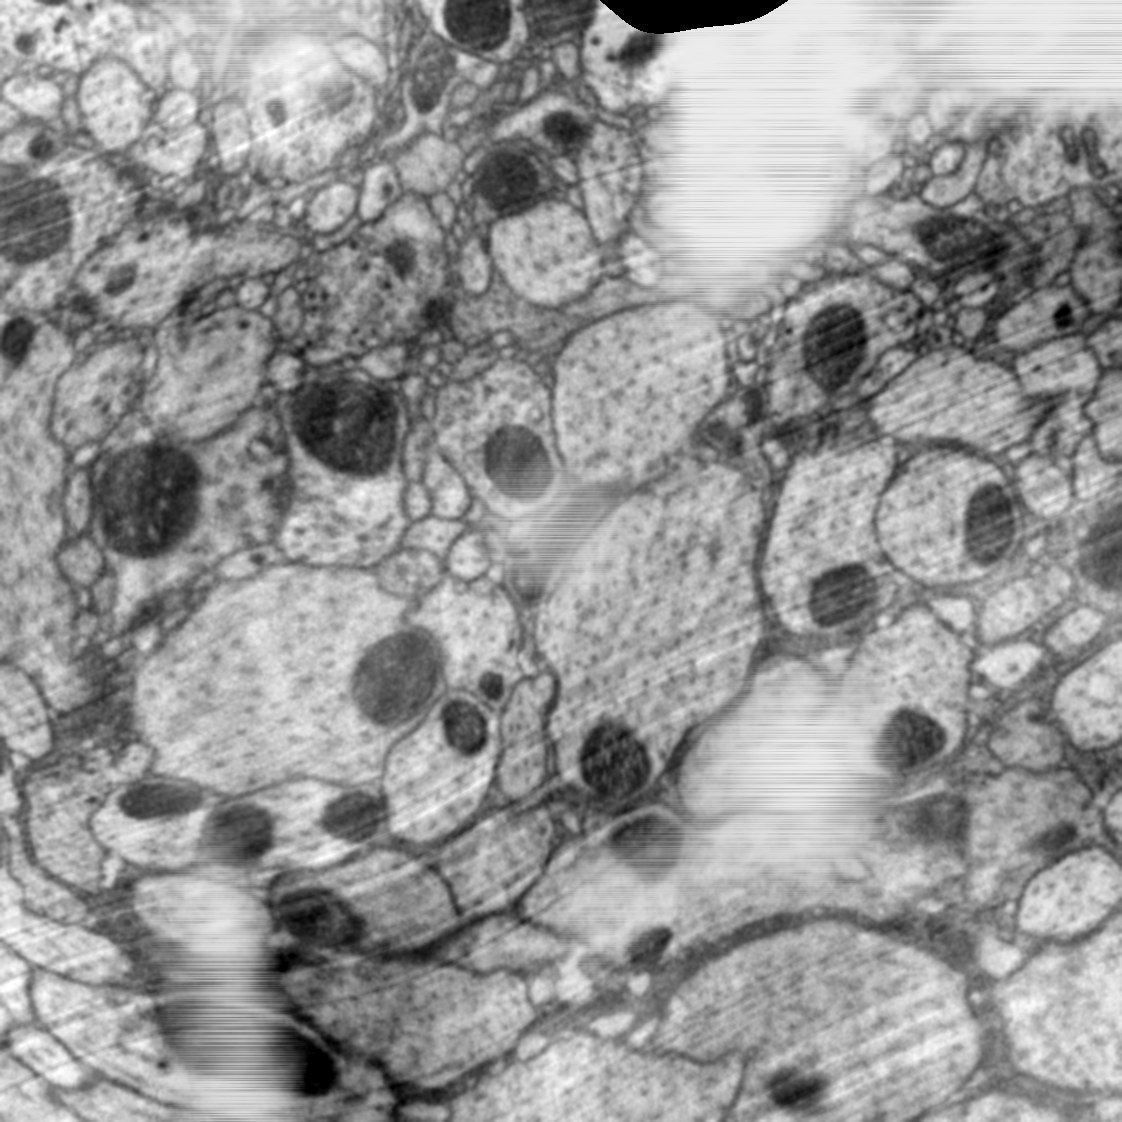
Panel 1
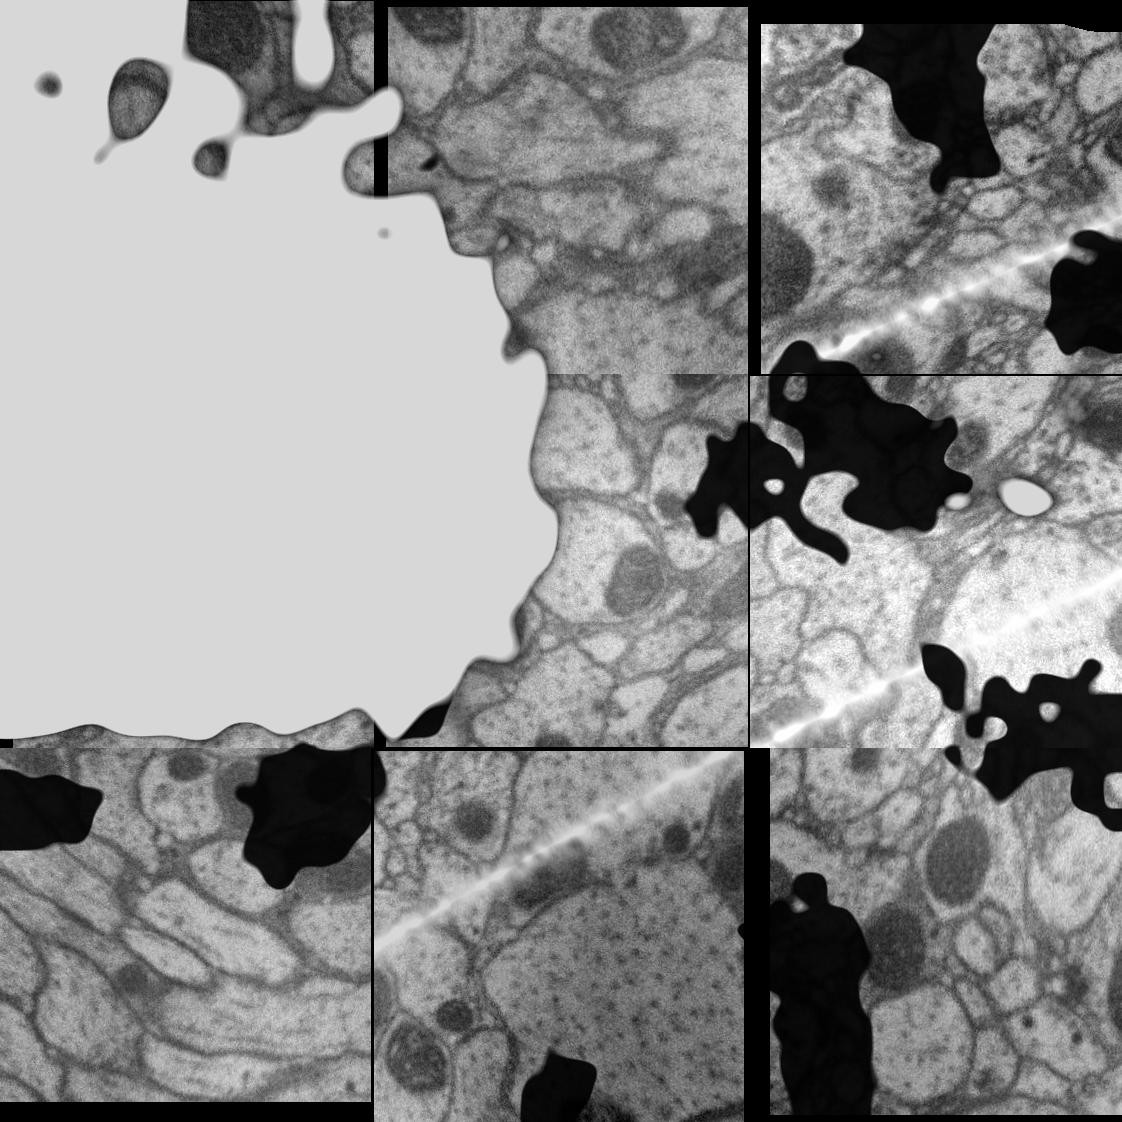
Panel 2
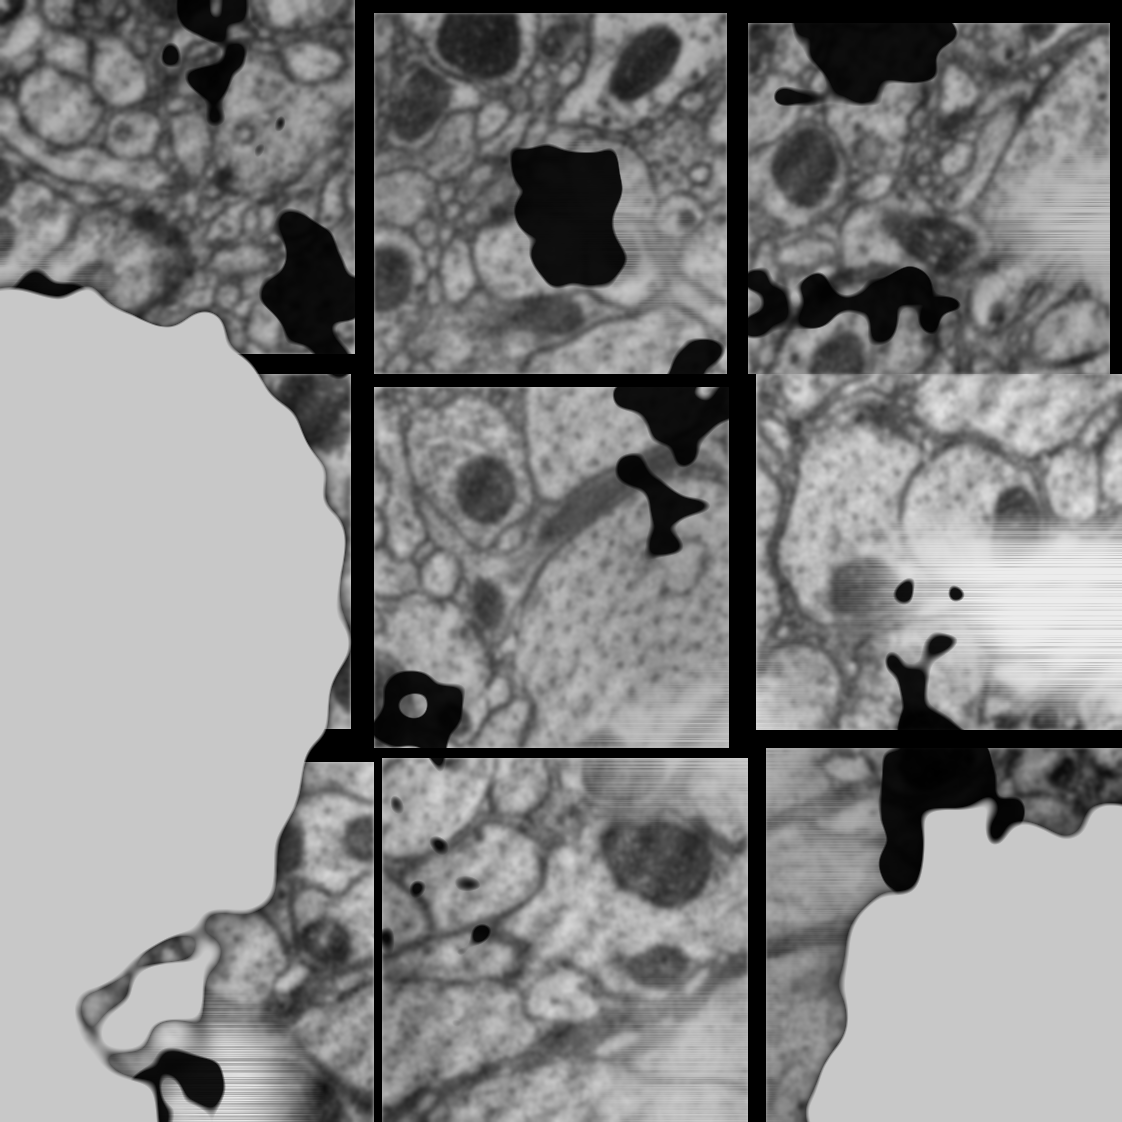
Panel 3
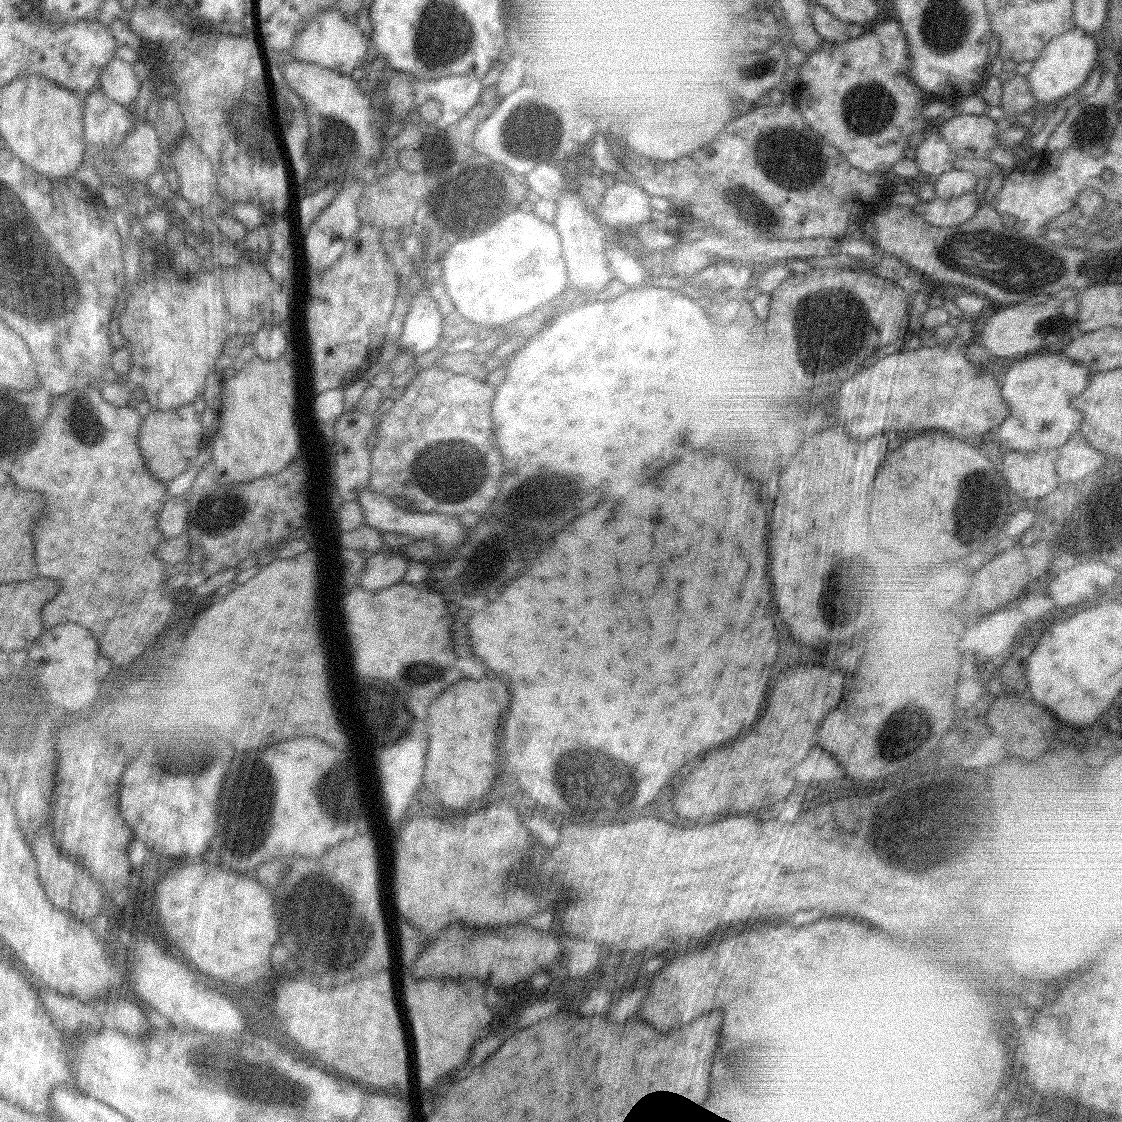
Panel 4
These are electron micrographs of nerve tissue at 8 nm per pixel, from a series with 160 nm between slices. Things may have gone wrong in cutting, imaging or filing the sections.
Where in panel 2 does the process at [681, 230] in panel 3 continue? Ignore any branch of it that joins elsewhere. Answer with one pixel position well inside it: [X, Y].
[1013, 986]

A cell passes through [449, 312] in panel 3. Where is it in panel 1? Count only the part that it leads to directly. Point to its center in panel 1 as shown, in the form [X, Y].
[535, 329]

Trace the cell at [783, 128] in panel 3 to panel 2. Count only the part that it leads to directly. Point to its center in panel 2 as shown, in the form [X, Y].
[1069, 873]

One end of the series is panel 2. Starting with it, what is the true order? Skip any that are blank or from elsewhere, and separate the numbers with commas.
2, 4, 1, 3

